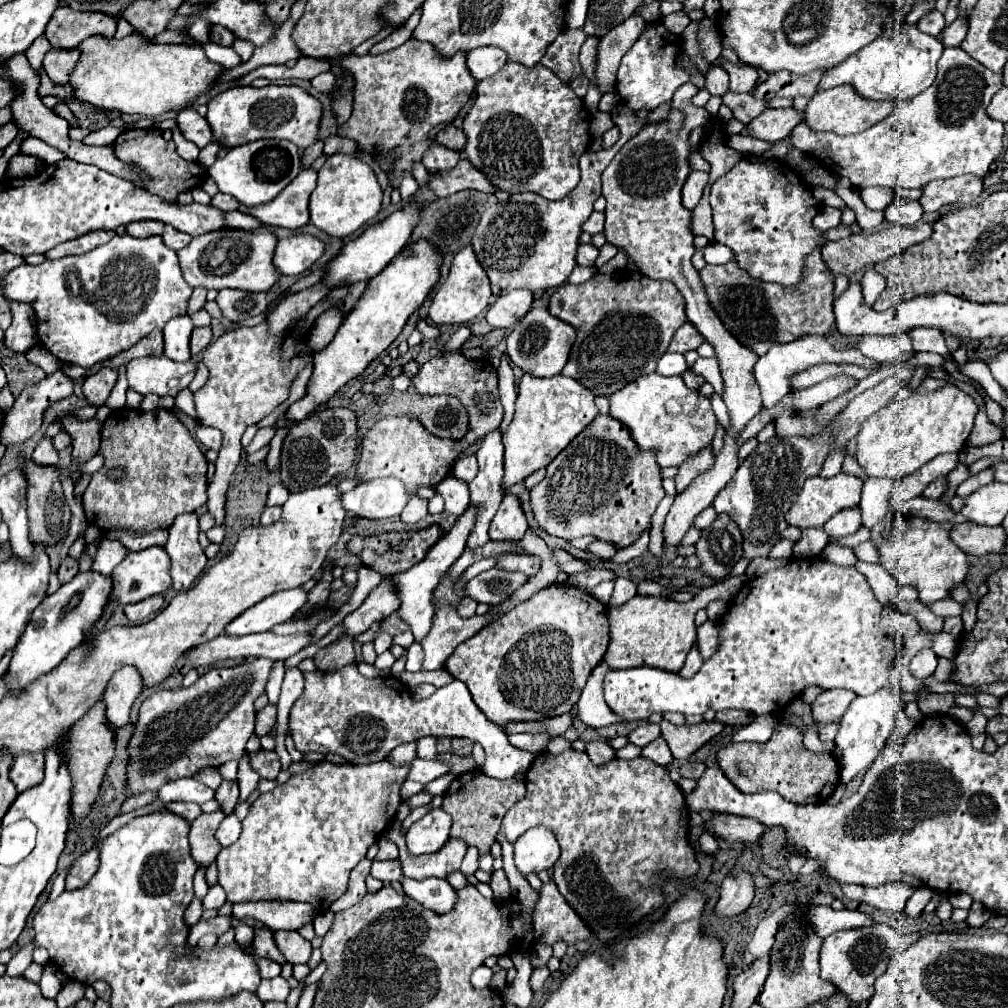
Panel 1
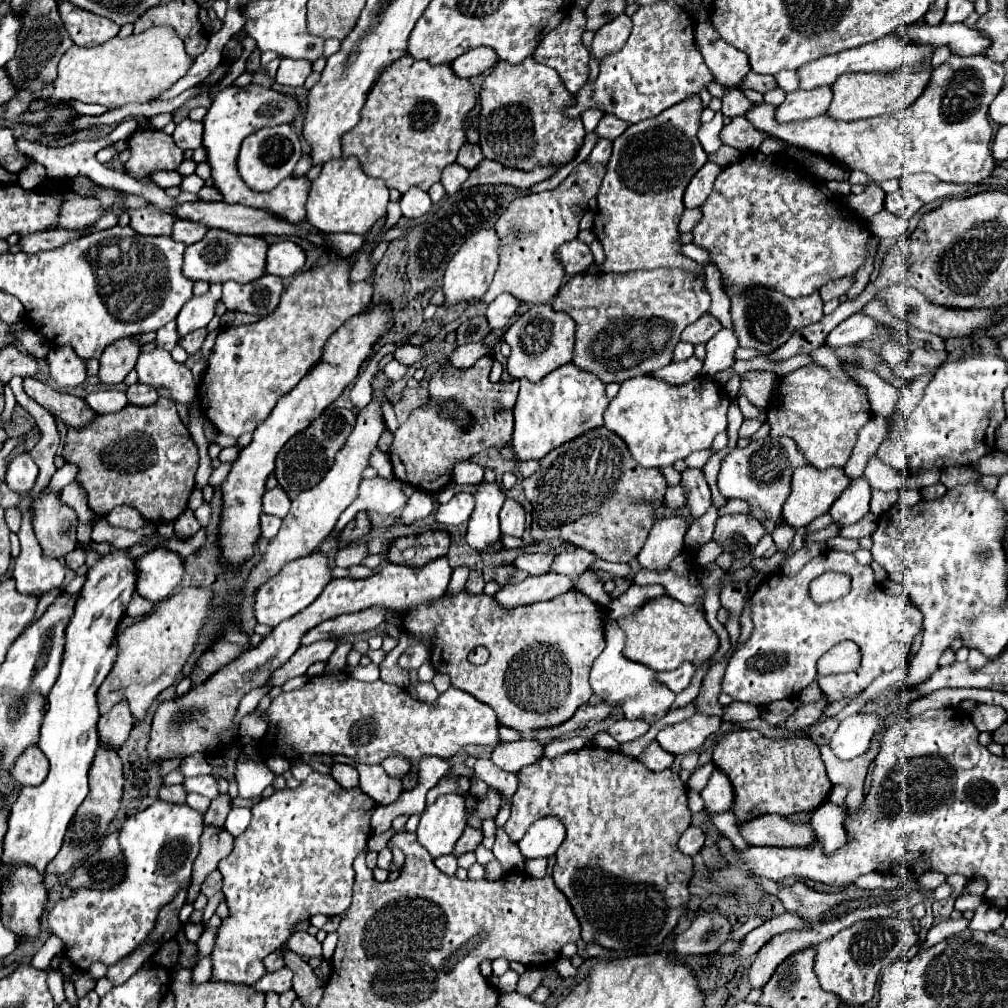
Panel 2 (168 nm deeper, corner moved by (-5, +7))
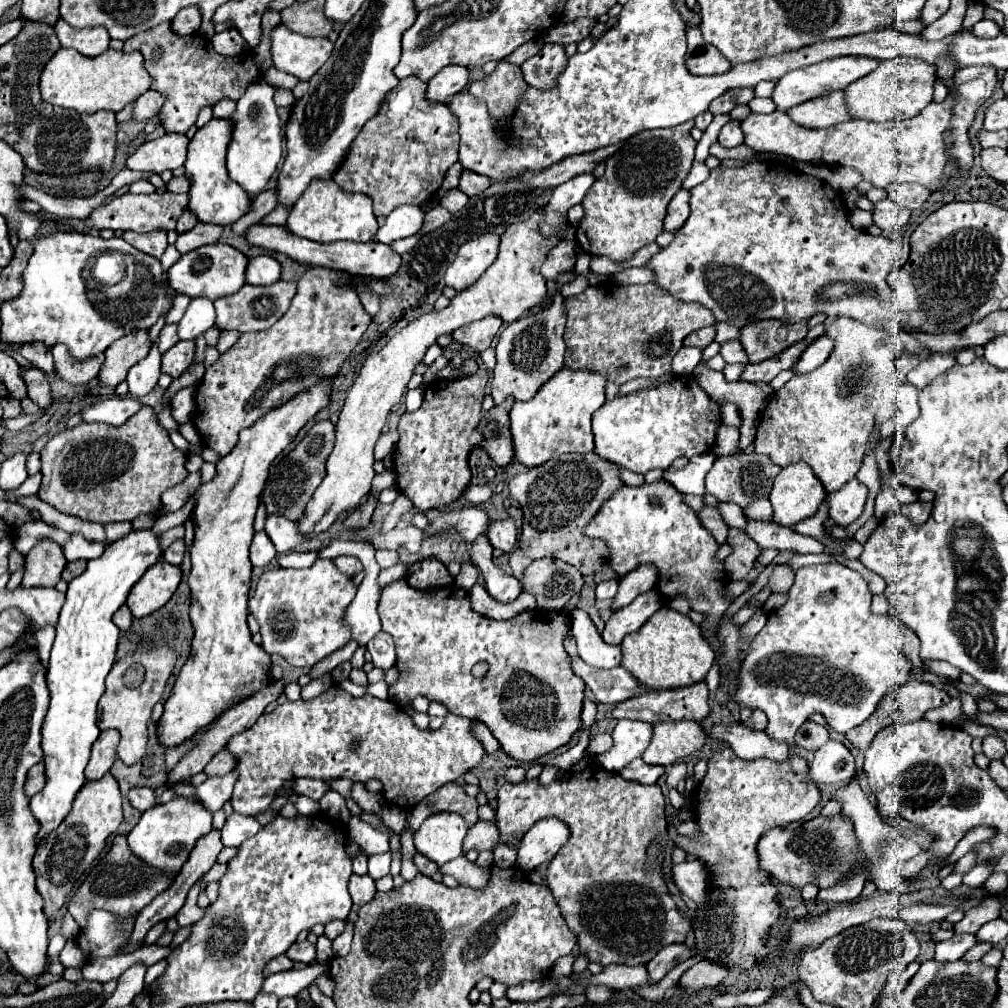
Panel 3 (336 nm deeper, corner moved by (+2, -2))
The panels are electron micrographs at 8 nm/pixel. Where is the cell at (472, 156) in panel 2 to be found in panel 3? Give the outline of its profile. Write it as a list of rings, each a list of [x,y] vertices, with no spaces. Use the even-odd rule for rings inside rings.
[[[462,170],[458,186],[466,196],[476,196],[476,194],[480,194],[482,190],[486,190],[490,186],[490,178],[484,178],[484,176],[480,176],[472,170]]]

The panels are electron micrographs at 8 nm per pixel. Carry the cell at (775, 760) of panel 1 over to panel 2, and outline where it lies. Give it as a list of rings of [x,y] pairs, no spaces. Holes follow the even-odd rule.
[[[739,729],[729,735],[725,735],[713,749],[713,763],[717,769],[721,769],[727,779],[733,785],[733,815],[737,817],[737,825],[747,823],[747,819],[755,819],[767,813],[777,815],[791,815],[791,813],[803,813],[813,811],[823,801],[827,801],[831,791],[831,781],[825,773],[825,765],[821,761],[819,747],[809,737],[791,737],[791,739],[767,739],[759,731],[747,731]]]

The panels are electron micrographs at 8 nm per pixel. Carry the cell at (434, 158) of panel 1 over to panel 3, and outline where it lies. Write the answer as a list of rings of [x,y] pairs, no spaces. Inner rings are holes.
[[[450,188],[442,194],[440,198],[440,206],[444,206],[448,212],[456,212],[460,208],[464,208],[464,204],[468,202],[468,196],[464,196],[464,192],[460,188]]]

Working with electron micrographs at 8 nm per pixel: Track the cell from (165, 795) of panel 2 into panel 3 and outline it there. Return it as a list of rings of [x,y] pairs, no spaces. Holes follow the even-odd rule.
[[[152,788],[130,790],[128,798],[130,798],[132,806],[134,806],[136,810],[140,810],[140,812],[144,812],[144,810],[148,810],[148,808],[152,808],[152,806],[158,804],[158,802],[156,802],[156,792],[154,792]]]

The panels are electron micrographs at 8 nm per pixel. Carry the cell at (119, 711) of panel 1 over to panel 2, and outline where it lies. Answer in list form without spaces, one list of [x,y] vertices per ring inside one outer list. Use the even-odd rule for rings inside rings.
[[[119,703],[109,713],[99,717],[99,741],[105,747],[117,749],[127,741],[131,727],[133,727],[133,717],[129,707]]]

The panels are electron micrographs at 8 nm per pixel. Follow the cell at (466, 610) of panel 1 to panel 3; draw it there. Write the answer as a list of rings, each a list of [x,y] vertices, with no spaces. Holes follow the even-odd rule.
[[[464,562],[460,574],[456,576],[454,582],[456,582],[458,588],[462,588],[462,590],[470,590],[470,588],[476,584],[476,578],[478,578],[478,568],[476,568],[472,562]]]

